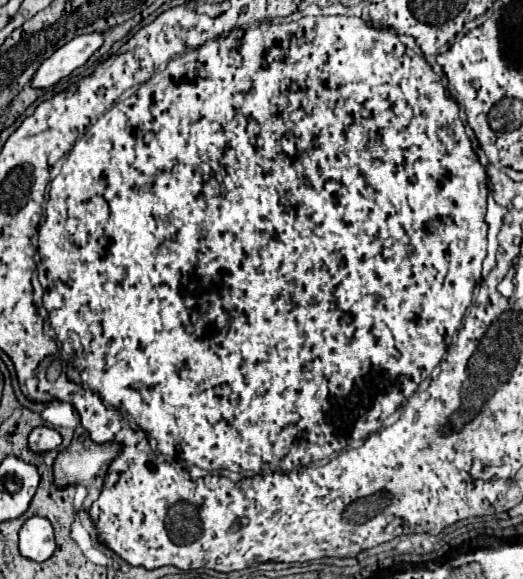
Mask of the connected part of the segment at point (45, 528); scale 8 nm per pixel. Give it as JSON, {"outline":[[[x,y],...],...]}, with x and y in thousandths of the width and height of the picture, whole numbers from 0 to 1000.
{"outline":[[[80,891],[54,895],[38,915],[38,957],[65,971],[88,971],[103,950],[107,936],[96,898]]]}

